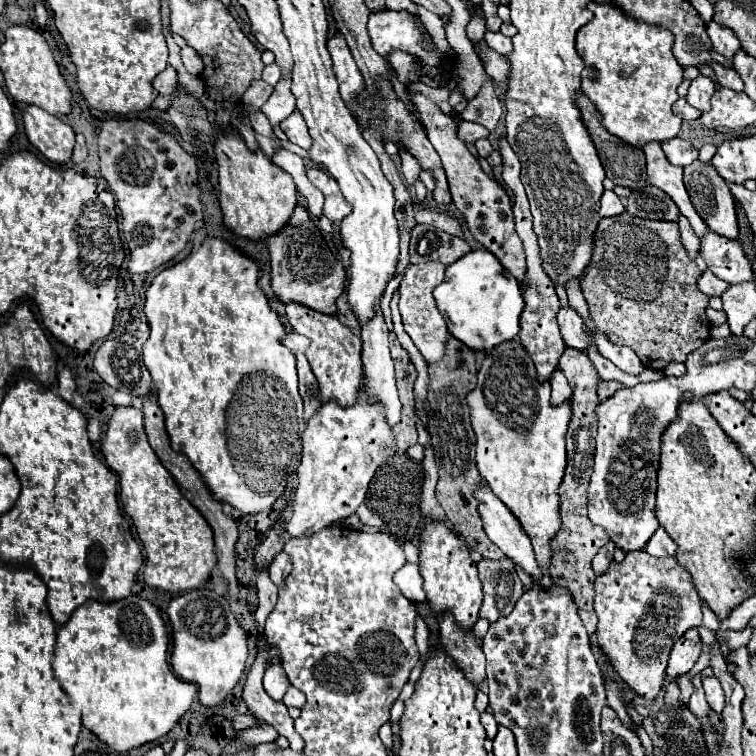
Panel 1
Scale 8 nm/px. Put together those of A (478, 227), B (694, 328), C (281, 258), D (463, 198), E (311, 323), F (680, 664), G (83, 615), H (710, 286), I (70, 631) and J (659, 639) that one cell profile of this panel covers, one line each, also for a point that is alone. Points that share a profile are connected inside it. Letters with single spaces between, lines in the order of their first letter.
A D
B
C
E
F
G I
H
J

